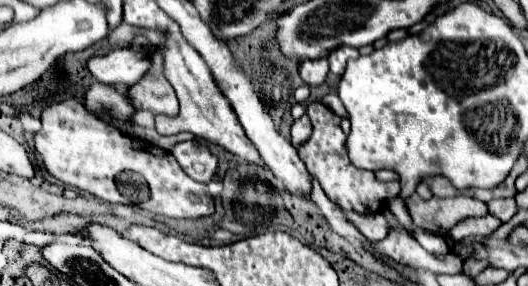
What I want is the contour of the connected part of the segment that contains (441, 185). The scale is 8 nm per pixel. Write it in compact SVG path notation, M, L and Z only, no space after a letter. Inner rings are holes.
M439 176L425 178L425 182L429 184L429 188L431 188L433 196L437 196L437 198L445 198L445 196L457 196L457 194L459 194L459 190L451 188L451 182L443 180L443 176L441 176L441 178L439 178Z

